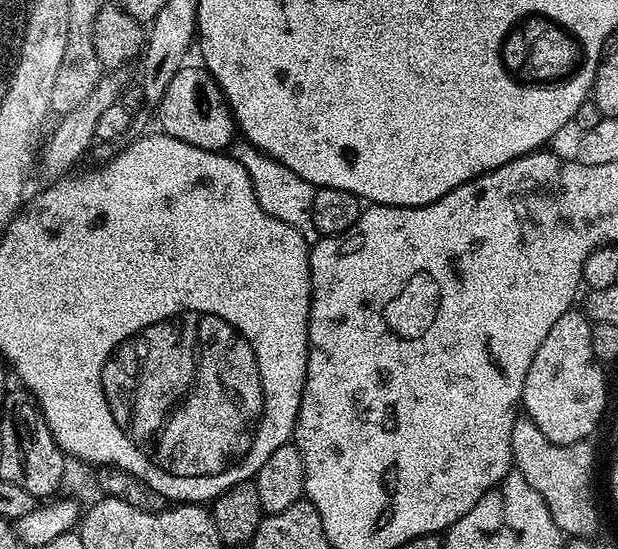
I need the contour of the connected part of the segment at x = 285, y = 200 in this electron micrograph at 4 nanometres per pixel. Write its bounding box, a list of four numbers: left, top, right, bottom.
[230,144,318,242]

